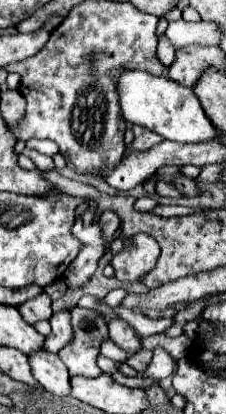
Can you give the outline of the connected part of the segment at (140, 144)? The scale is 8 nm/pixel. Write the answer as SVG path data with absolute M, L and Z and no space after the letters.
M132 127L132 131L134 131L134 141L126 147L128 151L148 151L150 147L162 141L160 135L156 135L154 131L148 131L146 127Z

